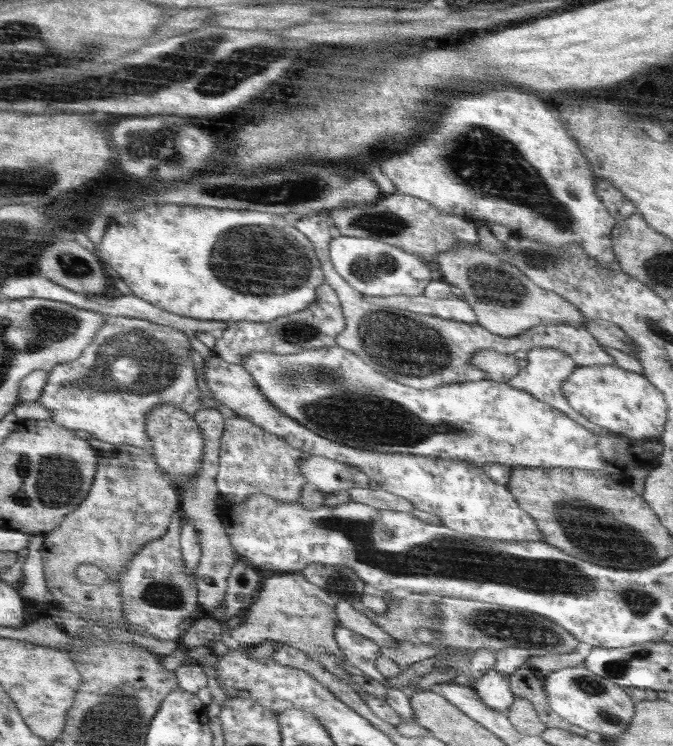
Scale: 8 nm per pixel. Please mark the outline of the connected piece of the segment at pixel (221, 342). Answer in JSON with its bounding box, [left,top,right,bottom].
[213,283,345,365]

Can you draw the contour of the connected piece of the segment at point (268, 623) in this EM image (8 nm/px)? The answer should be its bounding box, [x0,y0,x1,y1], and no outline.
[230,572,402,726]

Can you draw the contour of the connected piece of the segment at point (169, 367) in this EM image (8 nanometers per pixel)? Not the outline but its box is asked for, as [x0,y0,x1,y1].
[36,316,203,450]

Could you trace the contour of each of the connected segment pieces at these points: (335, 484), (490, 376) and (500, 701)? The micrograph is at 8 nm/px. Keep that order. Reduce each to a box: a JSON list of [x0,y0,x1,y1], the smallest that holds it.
[[298,455,372,494],[470,349,520,383],[474,668,515,713]]

